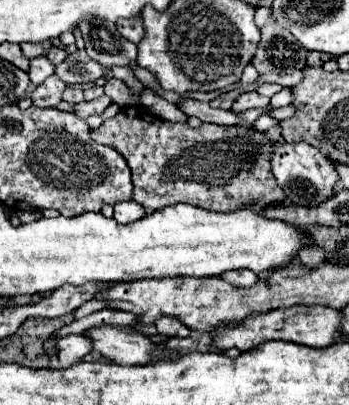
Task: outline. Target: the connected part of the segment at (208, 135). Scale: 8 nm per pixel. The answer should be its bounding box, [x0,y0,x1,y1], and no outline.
[91,107,287,213]

